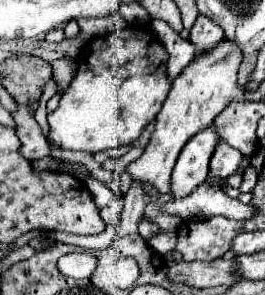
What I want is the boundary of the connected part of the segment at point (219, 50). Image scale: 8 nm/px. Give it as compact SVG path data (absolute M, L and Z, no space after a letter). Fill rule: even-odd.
M221 41L213 51L207 55L197 55L183 73L173 81L171 91L157 113L155 119L155 131L151 135L149 145L145 147L143 155L133 161L125 171L131 175L131 179L153 185L159 193L171 191L171 171L175 167L175 161L185 147L185 143L197 135L199 131L207 129L213 119L231 103L231 101L243 101L243 91L237 85L237 69L241 61L241 51L235 43Z

